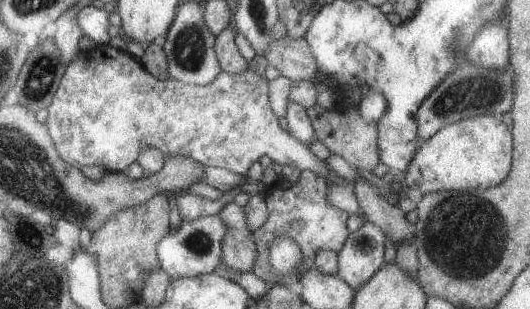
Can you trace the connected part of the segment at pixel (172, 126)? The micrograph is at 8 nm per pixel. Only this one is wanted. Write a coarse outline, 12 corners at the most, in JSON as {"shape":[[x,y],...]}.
{"shape":[[110,45],[67,64],[46,127],[70,167],[144,147],[336,181],[250,68],[159,80]]}

